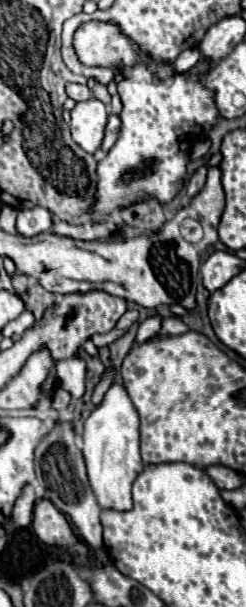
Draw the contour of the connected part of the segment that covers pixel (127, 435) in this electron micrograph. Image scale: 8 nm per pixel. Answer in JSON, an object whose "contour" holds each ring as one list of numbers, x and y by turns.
{"contour":[[112,384,106,392,102,404,90,414,84,424,84,444,82,454,88,468,88,480,92,492,104,510,128,512,132,510,132,482,144,470,144,462,140,458,140,440,138,440,138,414,132,406,122,384]]}

